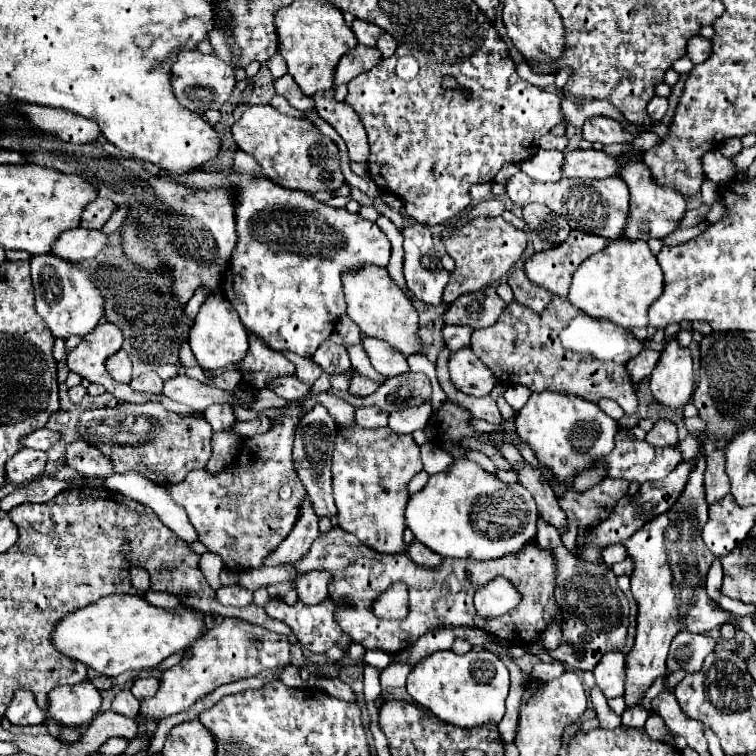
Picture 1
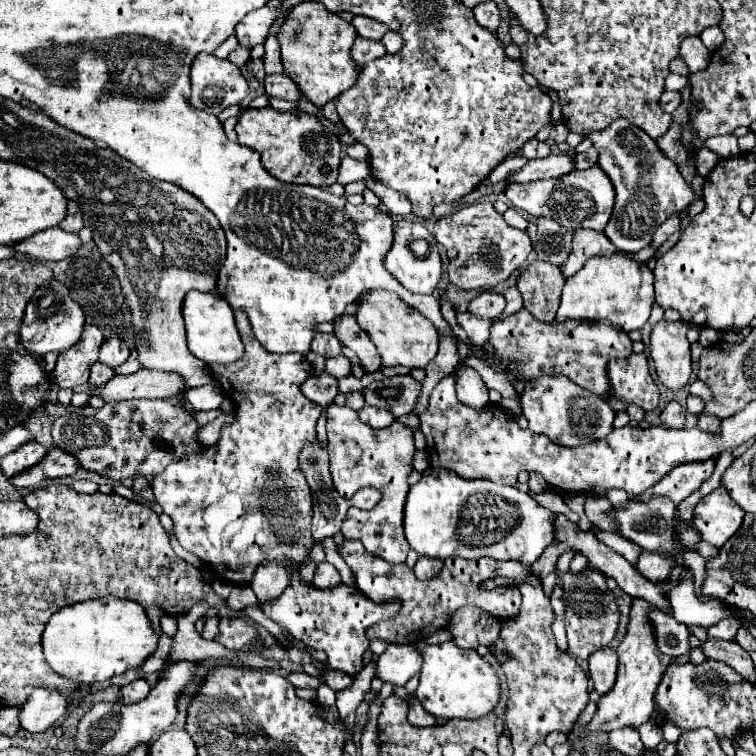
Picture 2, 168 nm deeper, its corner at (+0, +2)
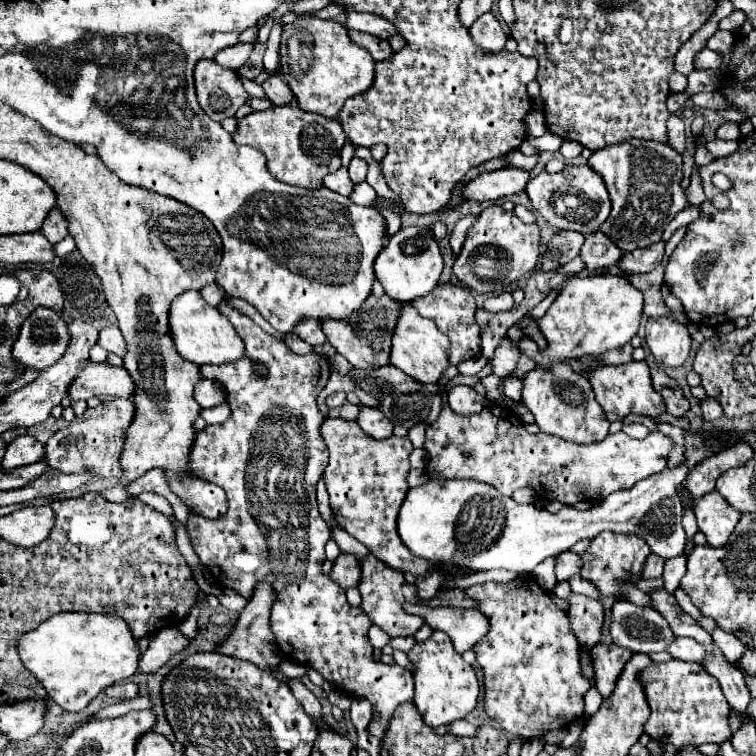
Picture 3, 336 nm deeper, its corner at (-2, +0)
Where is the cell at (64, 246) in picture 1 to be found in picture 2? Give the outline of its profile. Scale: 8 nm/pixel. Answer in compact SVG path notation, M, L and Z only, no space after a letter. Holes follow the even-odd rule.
M52 227L28 237L28 241L18 241L16 245L12 245L12 249L40 261L62 261L74 255L80 245L82 243L78 235L62 231L60 227Z

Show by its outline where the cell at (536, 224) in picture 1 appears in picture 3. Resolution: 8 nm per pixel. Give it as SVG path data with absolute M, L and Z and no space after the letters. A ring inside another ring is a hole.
M558 231L550 243L546 245L544 253L542 253L542 271L550 271L550 269L558 269L560 265L566 265L568 261L572 261L574 257L578 257L580 247L584 243L584 237L576 231Z

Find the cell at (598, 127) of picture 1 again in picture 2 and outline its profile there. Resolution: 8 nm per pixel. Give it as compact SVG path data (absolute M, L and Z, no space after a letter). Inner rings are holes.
M616 119L602 131L590 133L588 139L598 151L598 167L610 177L616 203L608 225L604 227L606 237L616 245L618 251L640 251L644 249L654 231L670 217L690 207L700 195L692 191L678 171L678 165L670 161L654 139L626 119Z

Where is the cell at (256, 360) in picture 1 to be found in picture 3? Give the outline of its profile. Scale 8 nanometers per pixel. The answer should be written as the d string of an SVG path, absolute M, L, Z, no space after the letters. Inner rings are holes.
M226 301L220 303L218 311L228 317L238 335L244 339L246 355L244 359L234 363L200 367L206 379L214 379L226 389L226 399L232 415L222 425L206 425L202 431L198 431L194 447L190 451L188 467L192 477L214 483L226 491L228 511L220 519L208 519L204 515L198 515L196 511L190 511L186 533L200 561L224 587L234 589L246 599L250 597L258 581L266 581L274 587L276 603L272 607L270 625L284 657L302 665L310 663L336 689L344 689L350 695L356 693L358 697L366 697L372 703L374 713L368 725L368 733L382 739L394 709L414 697L414 677L400 665L386 665L372 659L372 645L368 639L368 629L372 627L370 617L360 607L352 607L346 599L344 589L320 571L320 565L326 559L324 545L330 539L330 529L316 507L316 483L328 463L328 447L320 435L324 417L318 411L316 397L328 383L330 363L318 353L296 355L286 347L282 339L264 333L250 317L228 307ZM254 363L262 363L266 367L266 373L258 375L254 371Z

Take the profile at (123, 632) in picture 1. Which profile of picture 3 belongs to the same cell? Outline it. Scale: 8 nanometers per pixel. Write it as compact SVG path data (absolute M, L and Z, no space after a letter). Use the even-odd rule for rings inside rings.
M58 613L18 641L26 667L66 711L82 711L102 689L122 683L136 673L140 647L130 625L118 615Z

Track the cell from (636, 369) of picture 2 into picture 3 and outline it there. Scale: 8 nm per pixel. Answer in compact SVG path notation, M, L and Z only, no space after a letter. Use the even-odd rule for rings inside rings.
M630 361L626 365L596 369L590 373L590 383L592 383L592 389L596 393L596 401L606 411L608 421L616 421L616 419L622 421L630 413L638 413L638 415L646 415L646 417L658 417L666 411L662 397L652 387L650 367L646 361Z

